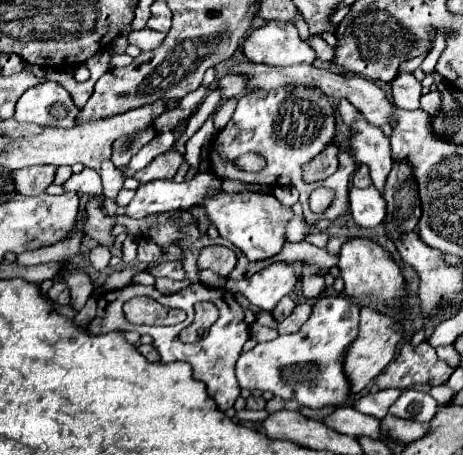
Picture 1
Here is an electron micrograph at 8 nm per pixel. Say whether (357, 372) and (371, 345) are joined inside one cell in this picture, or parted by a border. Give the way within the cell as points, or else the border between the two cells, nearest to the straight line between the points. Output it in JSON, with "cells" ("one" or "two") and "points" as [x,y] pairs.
{"cells":"one","points":[[366,365]]}

